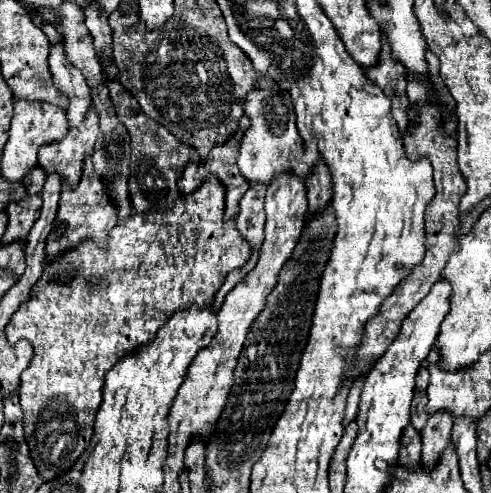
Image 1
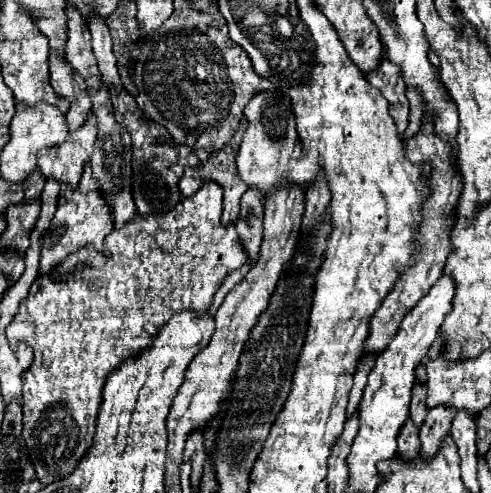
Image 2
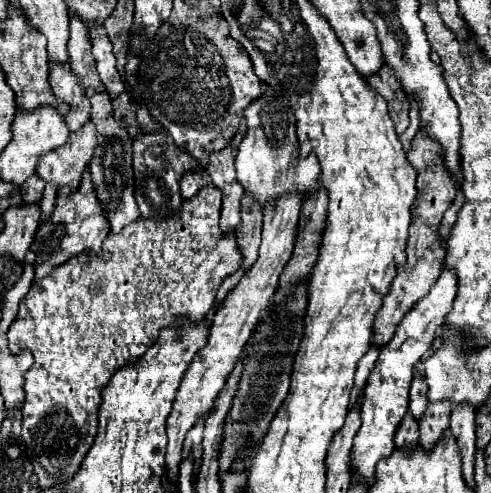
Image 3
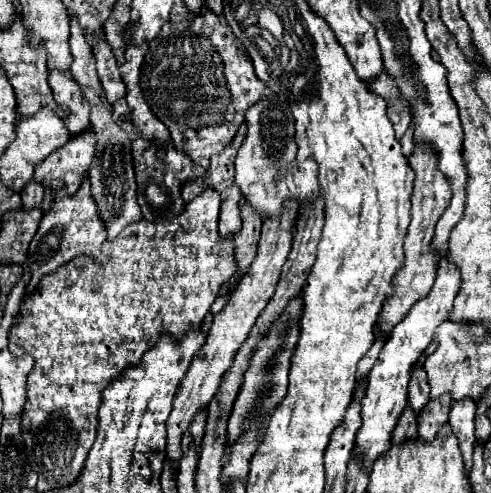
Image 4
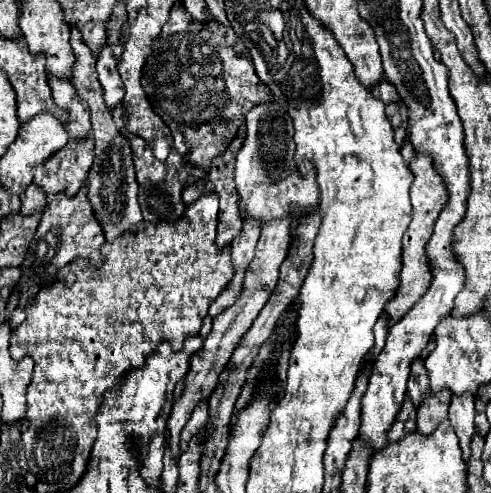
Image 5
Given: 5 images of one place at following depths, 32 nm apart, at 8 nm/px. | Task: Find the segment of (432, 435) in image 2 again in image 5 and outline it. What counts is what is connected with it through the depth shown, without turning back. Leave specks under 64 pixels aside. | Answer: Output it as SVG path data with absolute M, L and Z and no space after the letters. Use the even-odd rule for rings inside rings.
M442 392L440 396L428 394L418 408L418 432L424 436L430 436L442 420L448 418L448 406L450 406L452 394Z

